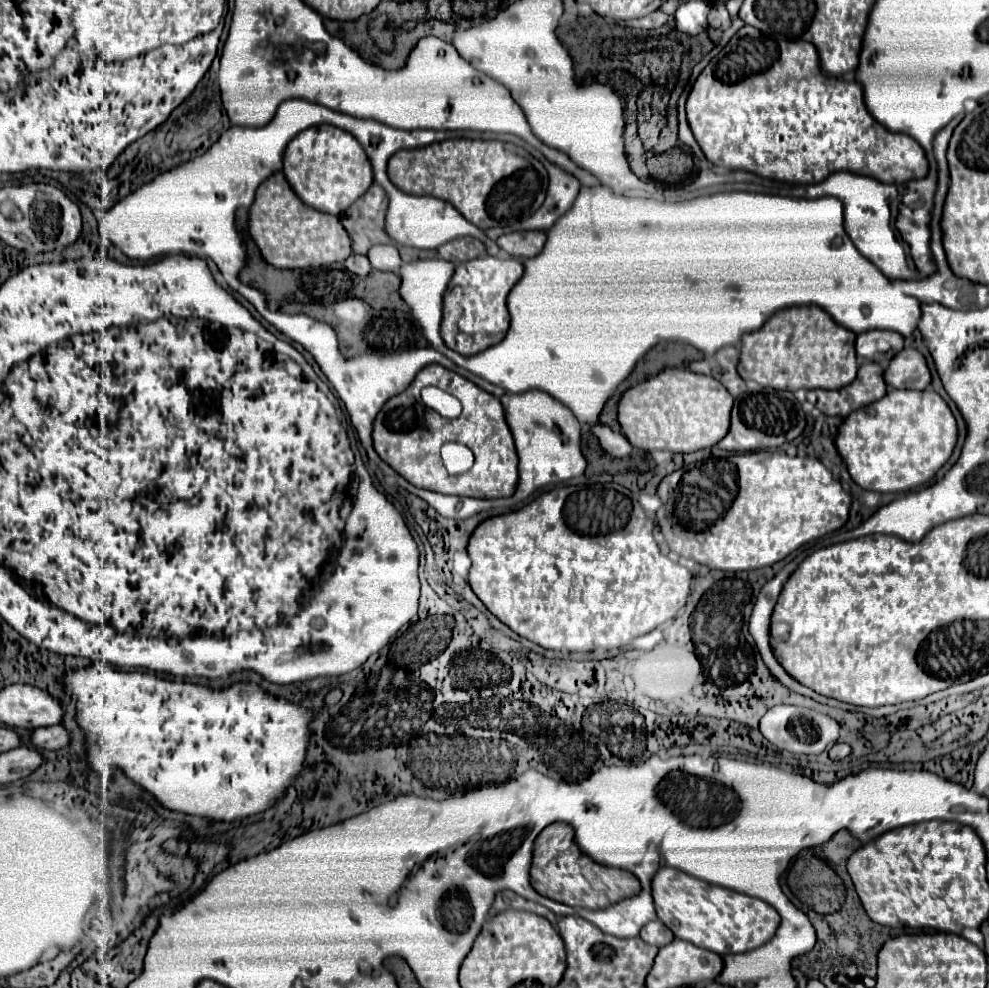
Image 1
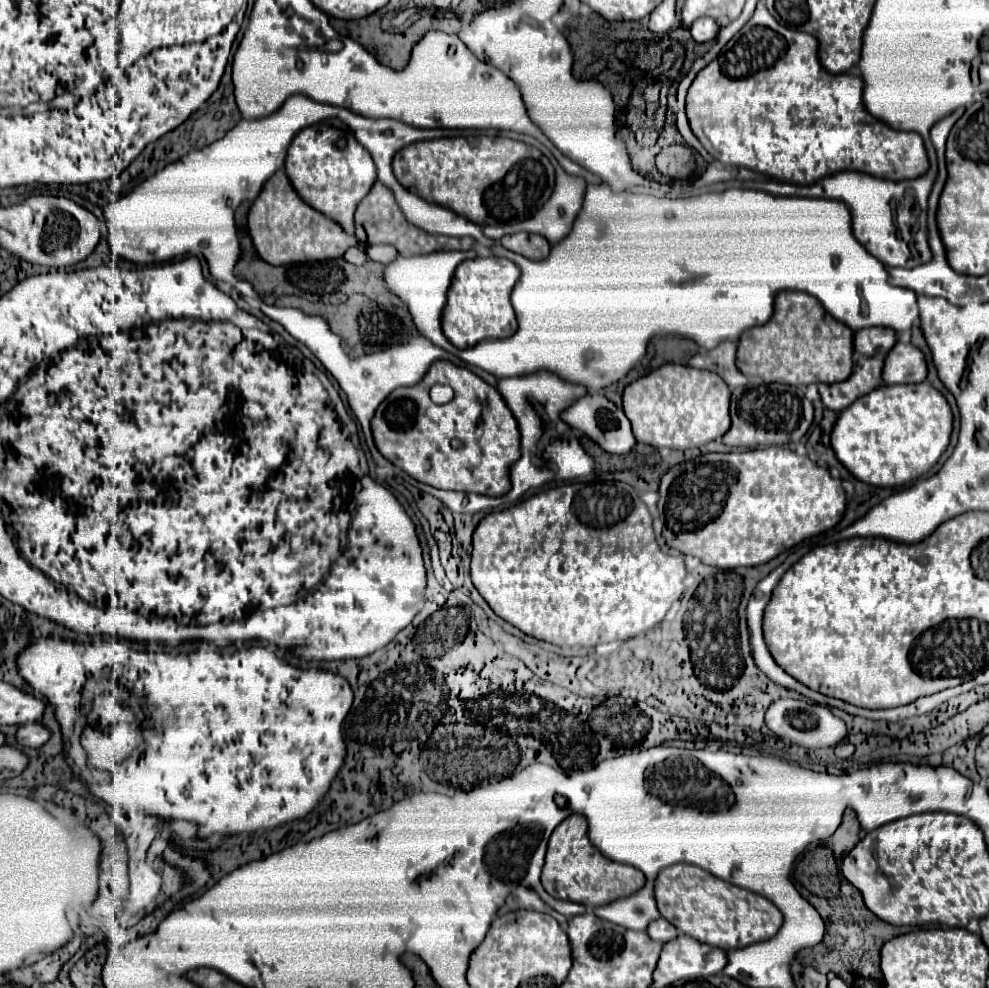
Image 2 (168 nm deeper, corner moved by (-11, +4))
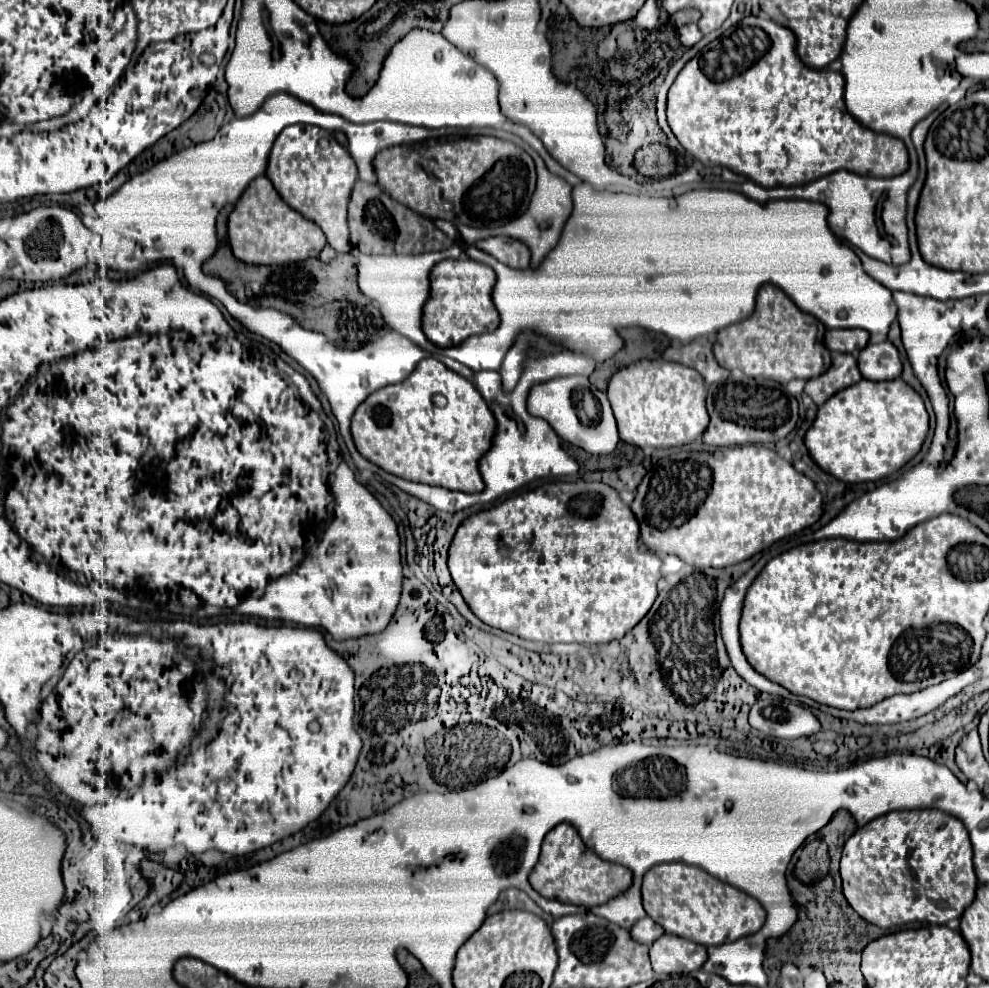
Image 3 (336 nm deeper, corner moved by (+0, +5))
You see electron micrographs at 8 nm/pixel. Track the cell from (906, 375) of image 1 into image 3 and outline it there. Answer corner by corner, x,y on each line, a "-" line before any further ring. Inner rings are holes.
891,341
869,343
859,353
859,369
865,379
897,379
901,377
903,365
899,359
899,351

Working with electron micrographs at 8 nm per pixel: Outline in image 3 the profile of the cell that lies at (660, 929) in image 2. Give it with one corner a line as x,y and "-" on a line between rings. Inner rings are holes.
643,917
643,919
639,919
639,921
631,927
631,935
635,937
635,941
647,943
647,945
651,945
653,941
657,941
663,933
665,933
663,927
657,925
651,917

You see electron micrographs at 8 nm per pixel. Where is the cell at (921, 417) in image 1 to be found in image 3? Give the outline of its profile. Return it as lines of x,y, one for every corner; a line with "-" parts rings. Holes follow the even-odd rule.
901,377
893,381
861,379
819,407
817,419
805,435
805,445
825,473
847,483
867,483
881,481
905,467
923,447
927,431
925,403

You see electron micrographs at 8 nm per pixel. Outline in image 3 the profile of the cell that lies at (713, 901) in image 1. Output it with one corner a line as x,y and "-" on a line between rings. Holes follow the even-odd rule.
661,863
649,869
643,877
643,905
647,915
667,933
706,947
757,933
765,925
767,915
757,899
687,863

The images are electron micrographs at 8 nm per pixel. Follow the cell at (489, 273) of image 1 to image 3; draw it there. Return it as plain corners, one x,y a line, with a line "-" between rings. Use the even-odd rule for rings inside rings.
467,257
437,263
431,271
431,297
423,307
423,333
427,339
439,347
455,347
471,335
495,331
501,323
491,299
495,281
497,275
491,267

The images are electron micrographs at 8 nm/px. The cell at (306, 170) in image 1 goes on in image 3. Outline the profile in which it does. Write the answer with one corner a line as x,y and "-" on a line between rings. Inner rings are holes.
291,125
277,137
269,165
265,173
275,185
277,193
295,207
303,217
317,223
327,235
327,243
343,253
349,251
349,229
347,229
347,205
351,189
357,181
357,165
349,151
337,143
329,131
315,125

